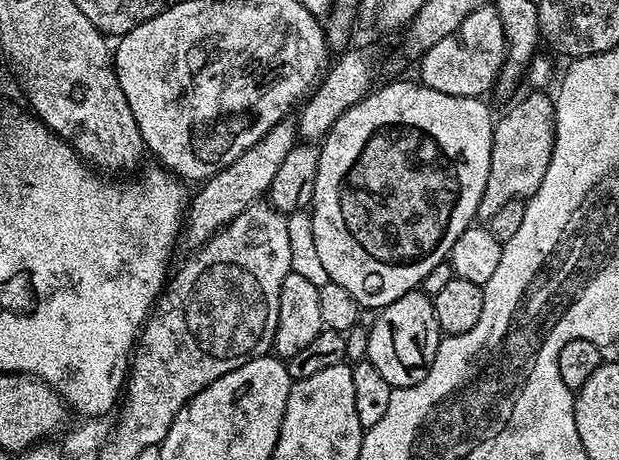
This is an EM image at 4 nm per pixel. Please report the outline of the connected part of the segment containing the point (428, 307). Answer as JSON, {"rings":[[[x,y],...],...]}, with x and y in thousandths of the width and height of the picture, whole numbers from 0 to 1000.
{"rings":[[[680,630],[651,639],[638,657],[607,680],[596,713],[596,765],[593,778],[625,822],[633,843],[670,839],[690,822],[703,761],[709,761],[716,724],[703,691],[700,654]]]}

